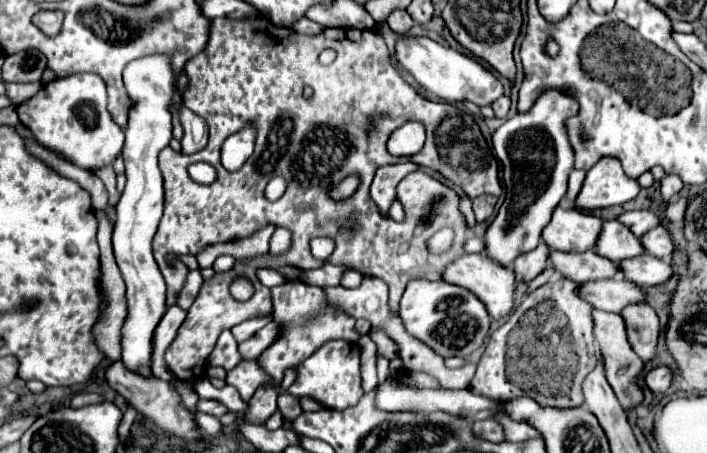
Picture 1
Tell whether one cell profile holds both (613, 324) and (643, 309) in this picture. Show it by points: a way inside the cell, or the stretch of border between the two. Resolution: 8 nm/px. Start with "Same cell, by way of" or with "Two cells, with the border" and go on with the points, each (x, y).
Two cells, with the border (619, 313), (625, 320), (626, 336), (634, 352), (645, 363)

